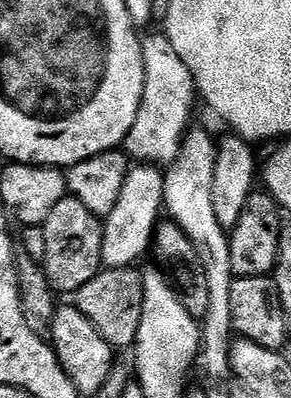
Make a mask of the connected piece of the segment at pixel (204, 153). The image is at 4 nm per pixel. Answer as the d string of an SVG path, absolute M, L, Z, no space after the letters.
M197 126L191 127L186 133L185 139L182 141L182 149L180 154L176 157L173 164L169 165L165 169L164 175L166 182L164 184L164 208L167 213L171 212L173 223L179 224L184 230L184 234L188 234L188 238L195 246L198 247L198 251L202 258L202 266L206 269L206 281L208 282L208 314L205 320L201 321L201 348L198 351L198 356L196 359L197 367L202 367L204 371L210 376L215 376L216 379L222 380L225 376L229 377L231 375L230 371L230 349L232 347L232 333L234 332L234 327L230 321L230 315L232 314L232 306L230 305L230 287L232 282L236 278L234 273L230 270L230 238L227 229L222 227L220 218L216 216L216 206L214 205L214 179L216 178L216 158L218 157L218 146L215 137L210 137L208 133L202 128L197 128Z

